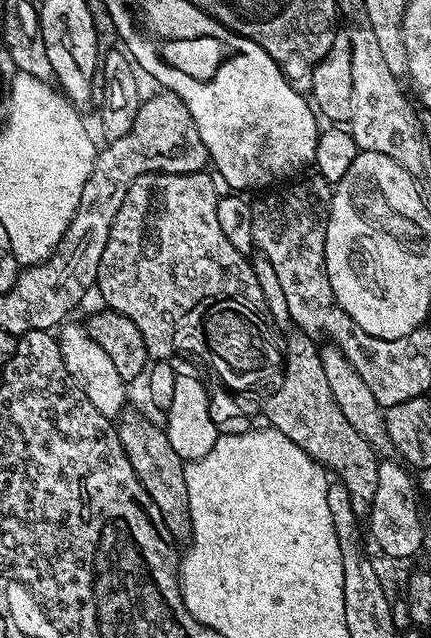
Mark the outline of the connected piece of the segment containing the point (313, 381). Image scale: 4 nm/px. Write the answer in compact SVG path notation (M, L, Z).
M293 328L288 331L283 345L285 375L276 390L266 397L269 399L263 404L263 411L271 418L272 429L283 432L285 438L299 444L303 452L336 475L347 488L354 512L358 516L364 515L375 500L375 488L379 484L378 451L363 436L359 436L355 428L351 428L351 420L347 420L339 404L335 404L335 396L331 396L327 376L323 373L318 339Z

